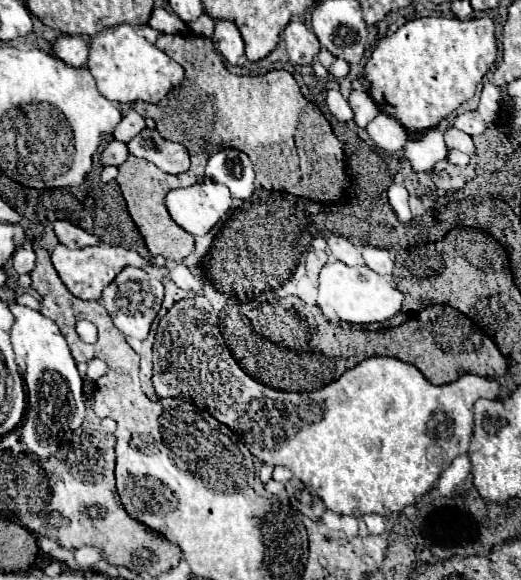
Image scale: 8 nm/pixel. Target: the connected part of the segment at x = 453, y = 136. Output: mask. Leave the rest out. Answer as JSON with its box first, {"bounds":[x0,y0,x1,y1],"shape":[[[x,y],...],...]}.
{"bounds":[444,128,475,155],"shape":[[[456,128],[449,129],[445,134],[444,140],[448,149],[459,150],[468,155],[475,152],[472,137]]]}

